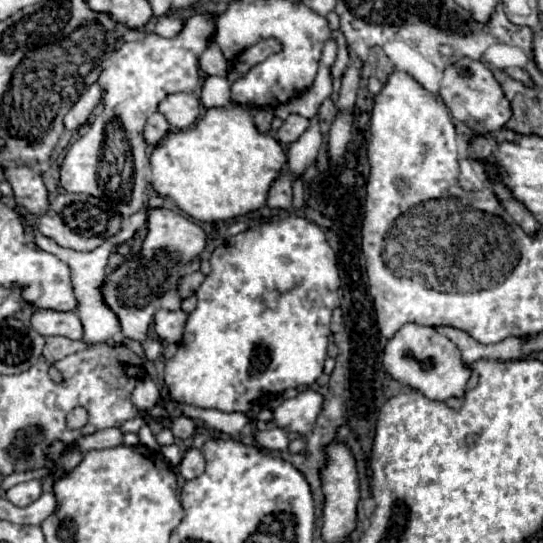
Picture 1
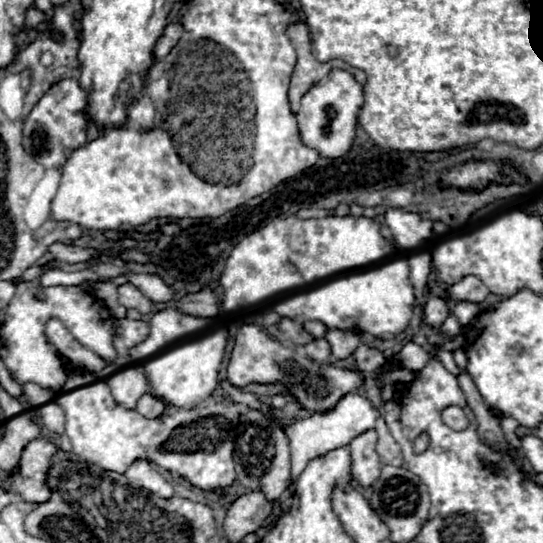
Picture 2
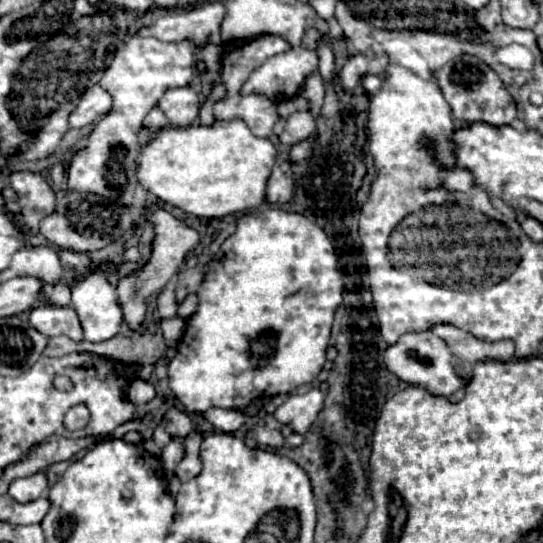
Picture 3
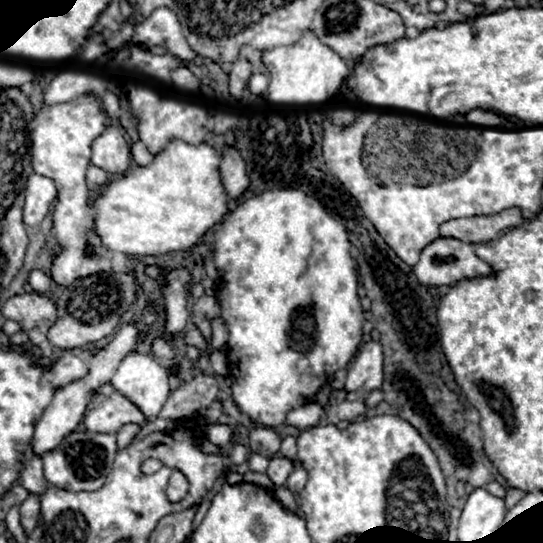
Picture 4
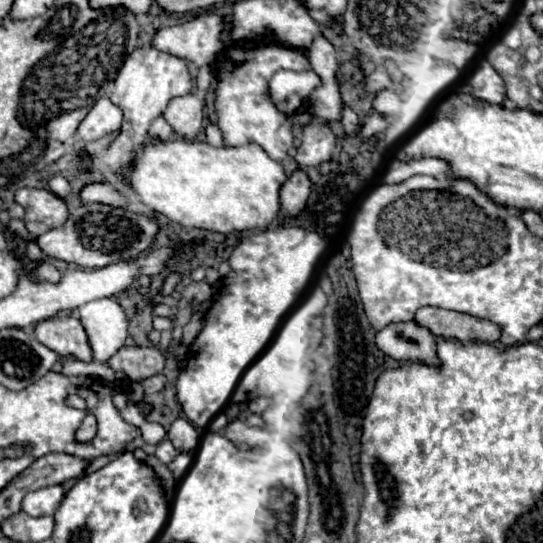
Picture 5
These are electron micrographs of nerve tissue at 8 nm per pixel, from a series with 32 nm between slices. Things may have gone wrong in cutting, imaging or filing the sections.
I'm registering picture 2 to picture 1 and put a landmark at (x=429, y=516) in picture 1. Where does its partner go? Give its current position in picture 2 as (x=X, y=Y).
(x=481, y=79)

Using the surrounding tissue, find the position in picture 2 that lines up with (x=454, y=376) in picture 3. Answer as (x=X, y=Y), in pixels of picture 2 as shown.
(x=336, y=81)

